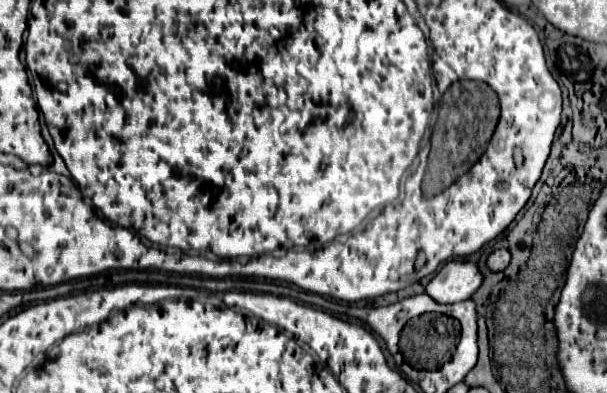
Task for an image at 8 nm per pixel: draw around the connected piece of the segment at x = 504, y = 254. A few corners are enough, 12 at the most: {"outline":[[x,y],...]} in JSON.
{"outline":[[496,249],[488,257],[492,271],[504,271],[510,263],[508,249]]}

